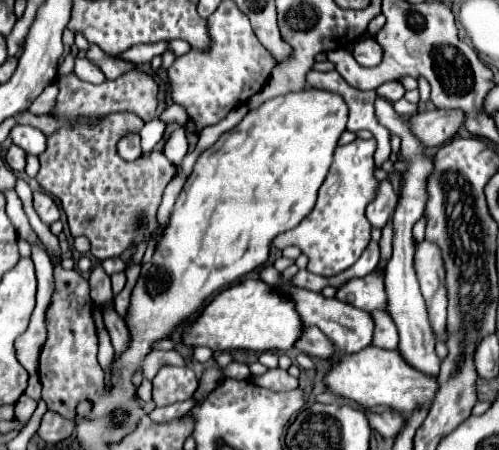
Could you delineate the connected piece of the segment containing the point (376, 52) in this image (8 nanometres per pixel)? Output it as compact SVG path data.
M367 37L353 45L353 57L361 67L375 67L383 57L383 49L377 45L375 37Z

